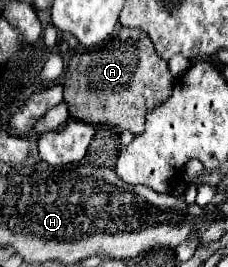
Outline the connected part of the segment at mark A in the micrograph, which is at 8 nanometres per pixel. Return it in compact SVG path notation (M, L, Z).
M122 27L106 45L102 43L86 53L70 57L64 79L64 101L68 103L70 115L80 121L130 129L138 135L144 127L146 111L166 101L172 87L174 77L154 51L150 37L142 29Z

